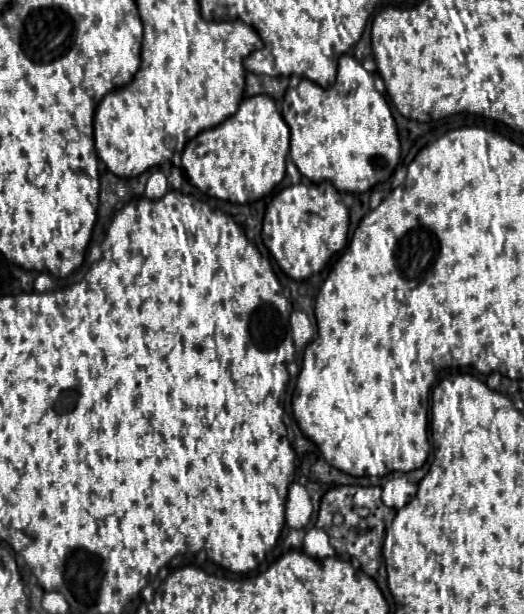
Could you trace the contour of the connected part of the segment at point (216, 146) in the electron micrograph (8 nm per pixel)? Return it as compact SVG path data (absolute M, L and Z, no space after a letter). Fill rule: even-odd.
M270 95L244 97L238 111L220 125L198 133L182 151L182 167L192 185L210 197L248 203L268 195L286 173L290 129Z

